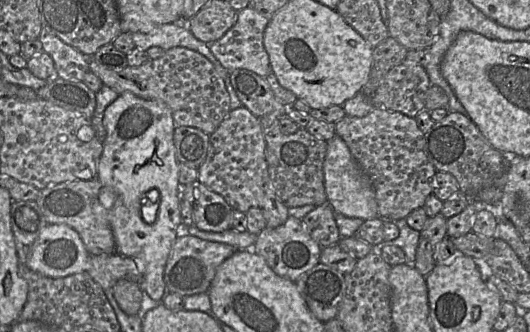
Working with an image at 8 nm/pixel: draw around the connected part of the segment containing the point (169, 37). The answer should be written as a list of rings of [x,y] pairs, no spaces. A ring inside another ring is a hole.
[[[175,22],[158,26],[150,33],[134,32],[131,33],[135,46],[143,51],[150,47],[158,46],[164,50],[174,47],[184,47],[194,50],[207,59],[216,68],[218,74],[224,80],[227,92],[230,97],[231,109],[239,108],[242,105],[230,80],[230,71],[224,68],[216,57],[212,54],[209,45],[198,40],[188,29],[188,23]]]

